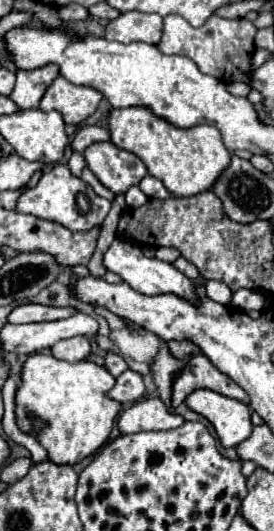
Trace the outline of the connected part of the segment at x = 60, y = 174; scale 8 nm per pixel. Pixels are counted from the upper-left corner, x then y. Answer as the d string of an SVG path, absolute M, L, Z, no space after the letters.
M54 165L42 173L42 177L34 189L28 189L18 199L16 211L60 223L70 231L86 231L92 227L100 227L104 223L110 207L112 207L110 201L96 195L84 181L74 177L66 165Z

